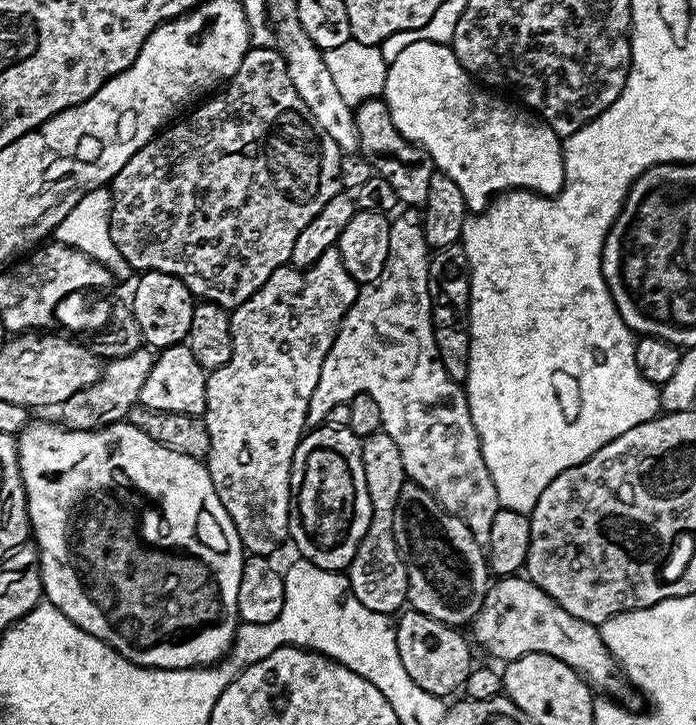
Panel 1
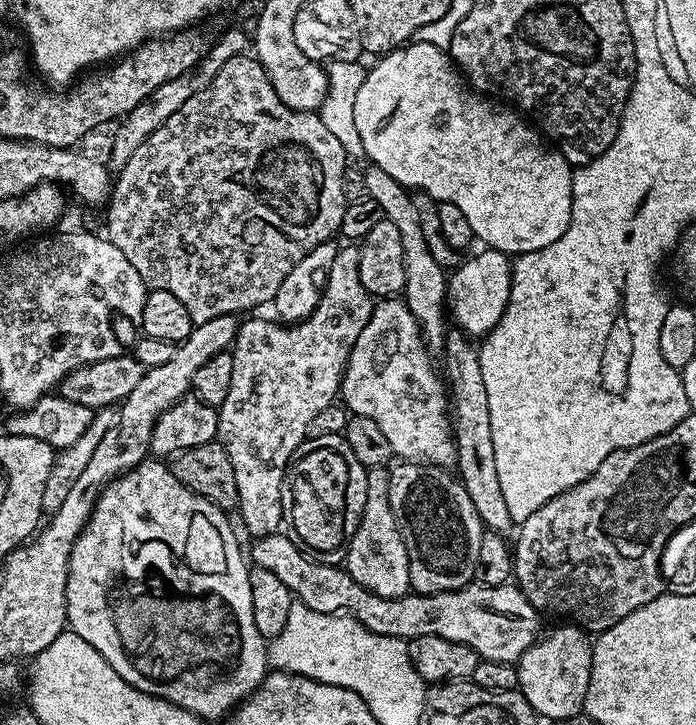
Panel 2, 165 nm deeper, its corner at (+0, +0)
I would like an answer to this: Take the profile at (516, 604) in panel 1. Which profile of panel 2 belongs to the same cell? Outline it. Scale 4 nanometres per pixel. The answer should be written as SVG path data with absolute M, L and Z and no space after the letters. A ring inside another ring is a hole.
M283 534L261 536L255 541L250 560L255 567L278 574L282 586L292 591L299 603L319 612L339 612L352 616L366 630L379 636L398 636L405 641L415 636L437 636L470 646L482 660L516 664L520 656L541 635L541 613L515 583L489 588L473 582L467 588L438 594L409 594L382 598L366 590L343 567L312 560Z

